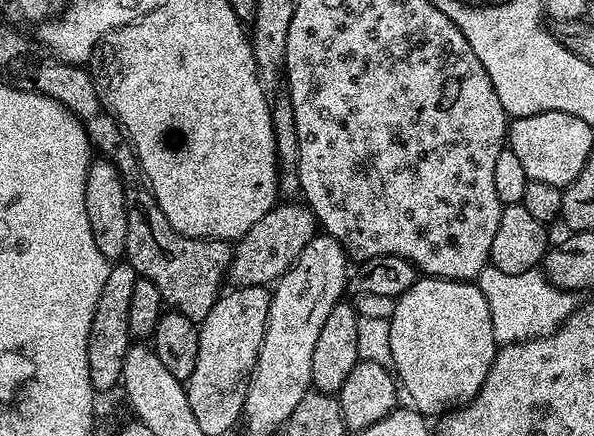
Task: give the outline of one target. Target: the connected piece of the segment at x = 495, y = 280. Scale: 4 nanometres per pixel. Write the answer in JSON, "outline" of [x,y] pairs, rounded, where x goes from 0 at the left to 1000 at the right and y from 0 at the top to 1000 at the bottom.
{"outline":[[[820,606],[805,626],[801,654],[822,693],[828,743],[833,752],[845,748],[852,757],[869,757],[879,771],[901,764],[904,748],[916,748],[923,739],[944,741],[966,718],[970,709],[968,677],[958,665],[941,665],[921,642],[918,628],[904,617],[891,619],[880,628],[857,628],[842,624],[828,608]]]}

